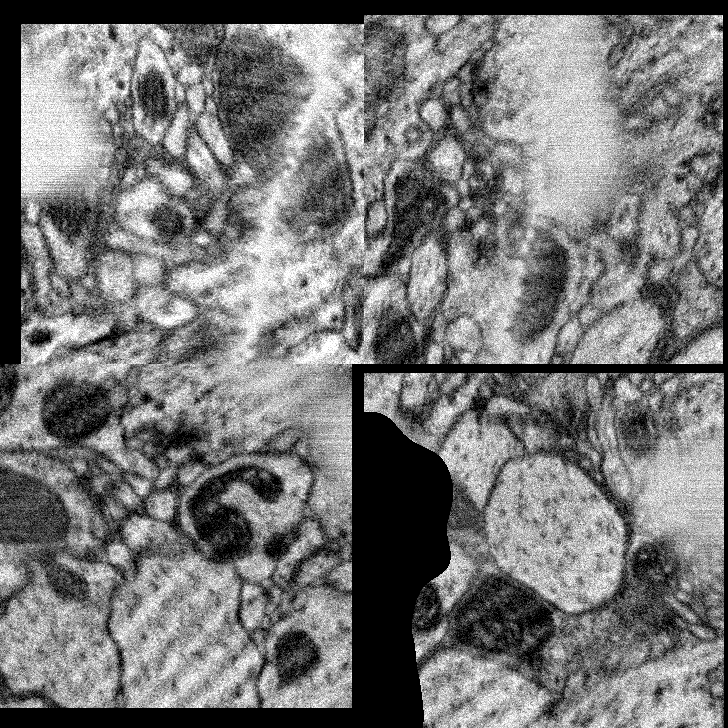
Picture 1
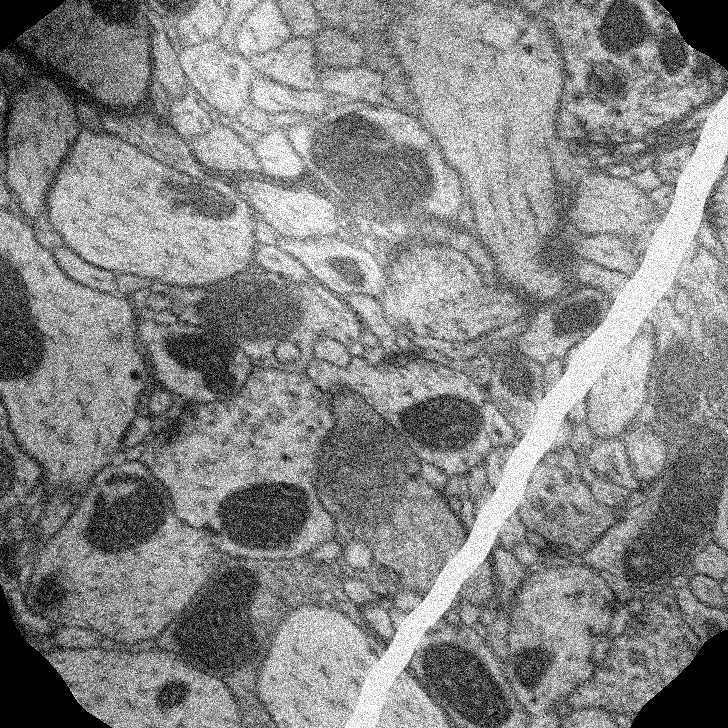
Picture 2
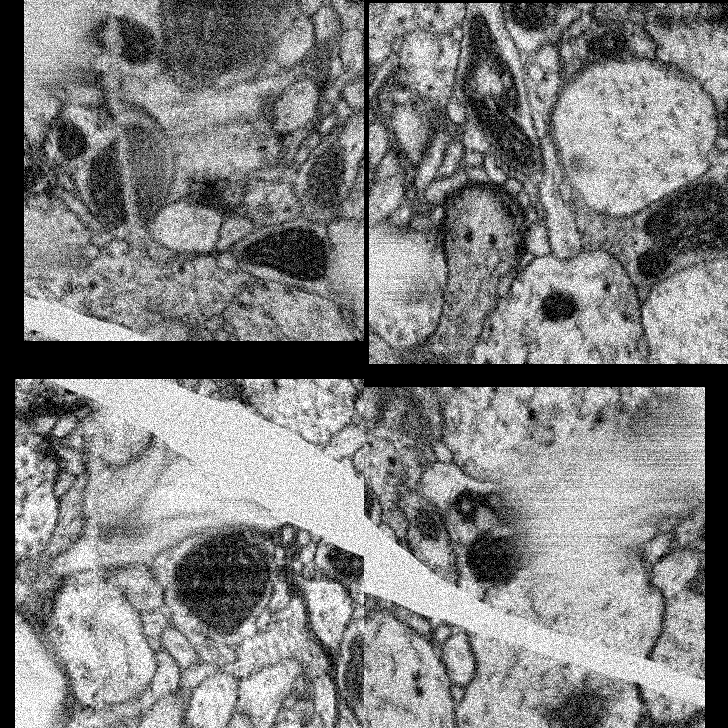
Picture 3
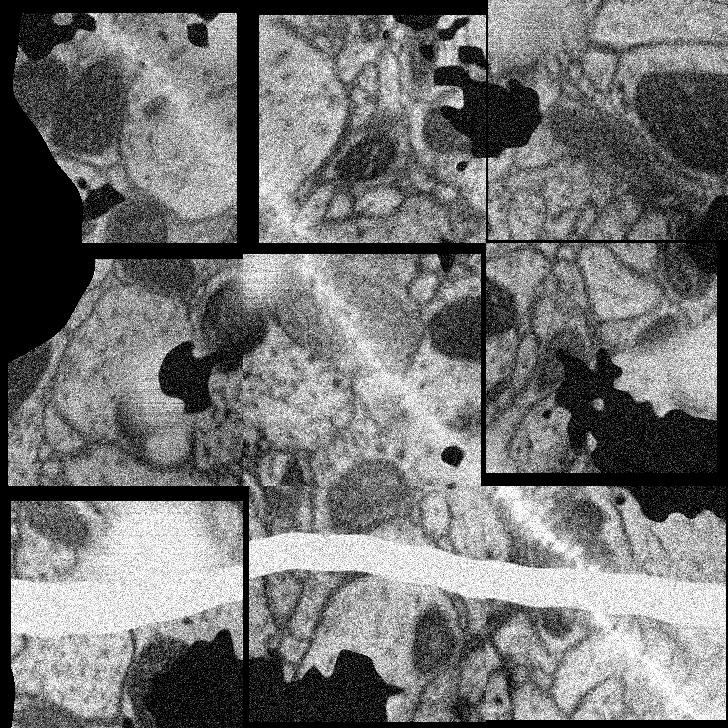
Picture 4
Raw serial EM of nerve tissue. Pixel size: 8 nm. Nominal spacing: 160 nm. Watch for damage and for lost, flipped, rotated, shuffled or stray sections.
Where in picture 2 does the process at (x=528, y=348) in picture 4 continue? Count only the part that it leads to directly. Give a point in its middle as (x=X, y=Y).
(x=432, y=295)

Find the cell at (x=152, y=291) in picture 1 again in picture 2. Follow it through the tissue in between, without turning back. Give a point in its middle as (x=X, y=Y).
(x=566, y=500)

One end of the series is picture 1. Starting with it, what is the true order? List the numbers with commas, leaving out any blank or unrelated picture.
1, 3, 2, 4

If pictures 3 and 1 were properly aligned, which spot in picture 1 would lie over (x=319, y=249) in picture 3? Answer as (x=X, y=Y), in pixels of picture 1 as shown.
(x=163, y=340)

